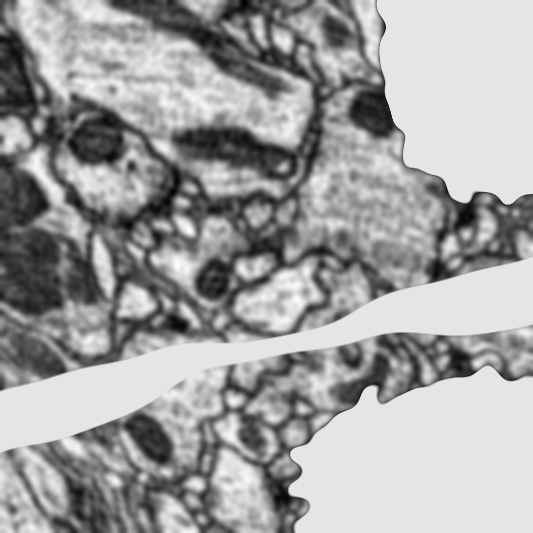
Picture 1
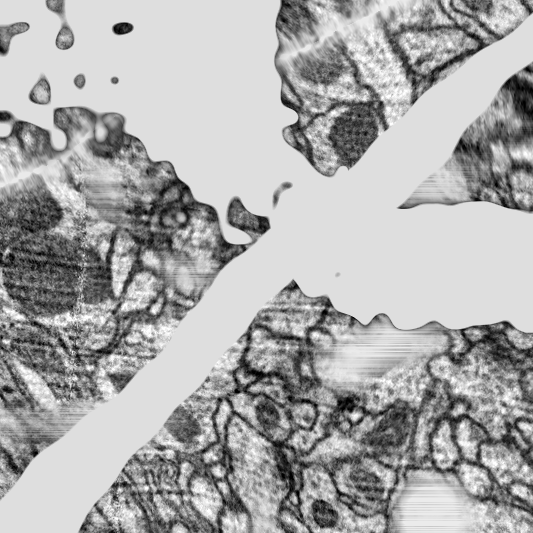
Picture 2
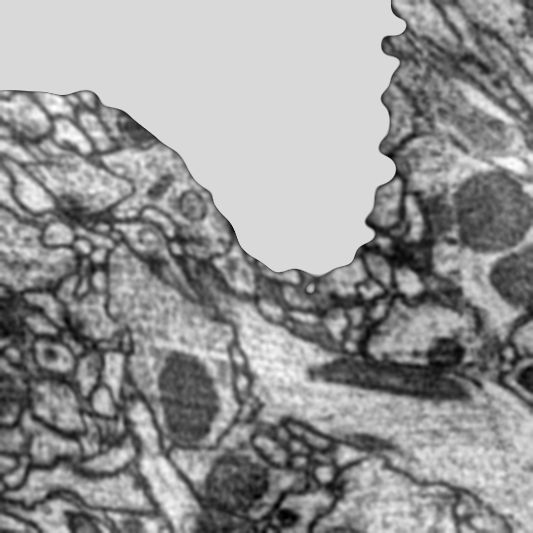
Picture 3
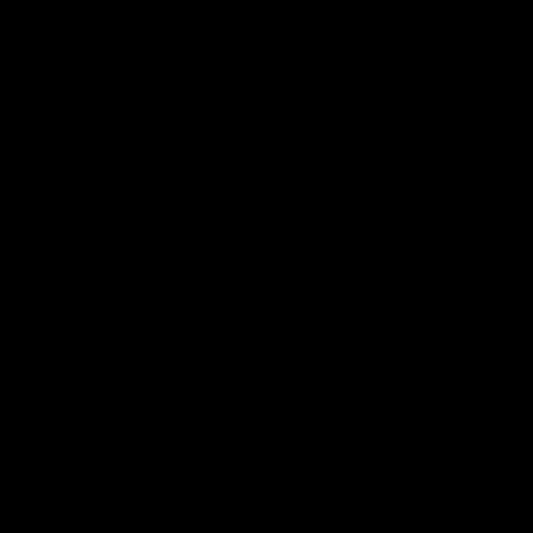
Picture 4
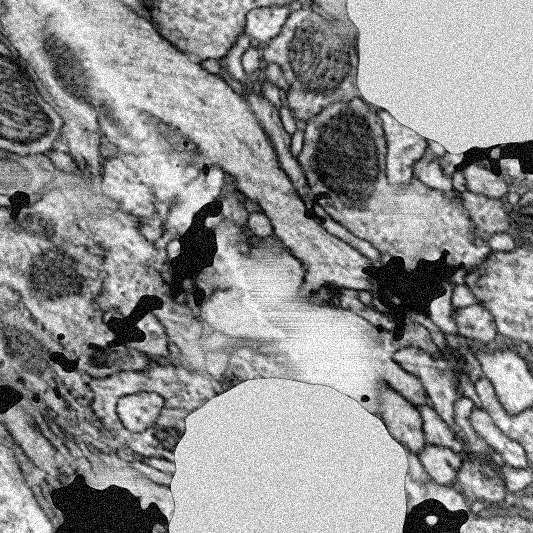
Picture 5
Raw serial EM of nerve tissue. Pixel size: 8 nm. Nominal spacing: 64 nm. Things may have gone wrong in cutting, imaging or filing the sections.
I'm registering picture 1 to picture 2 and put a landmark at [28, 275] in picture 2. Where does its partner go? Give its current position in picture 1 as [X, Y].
[9, 264]

